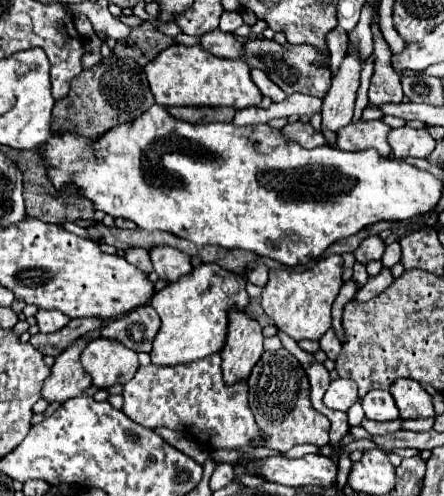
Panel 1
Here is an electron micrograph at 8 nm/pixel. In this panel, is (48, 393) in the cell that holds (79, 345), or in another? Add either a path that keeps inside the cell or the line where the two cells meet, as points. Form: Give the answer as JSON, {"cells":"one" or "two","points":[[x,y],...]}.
{"cells":"one","points":[[62,368]]}

